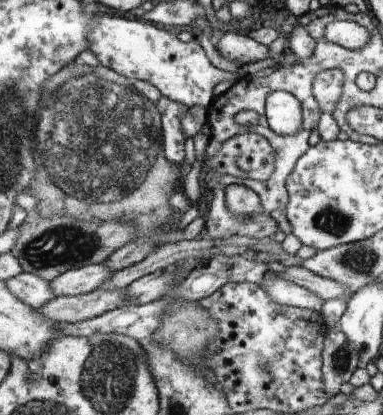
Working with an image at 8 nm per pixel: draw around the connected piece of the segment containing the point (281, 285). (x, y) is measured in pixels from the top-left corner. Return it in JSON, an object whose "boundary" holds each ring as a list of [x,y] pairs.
{"boundary":[[[272,271],[266,272],[260,286],[277,303],[291,307],[305,308],[314,313],[320,312],[326,301],[320,295],[313,293],[306,287],[300,286],[294,281],[284,279],[282,275],[277,275]]]}

